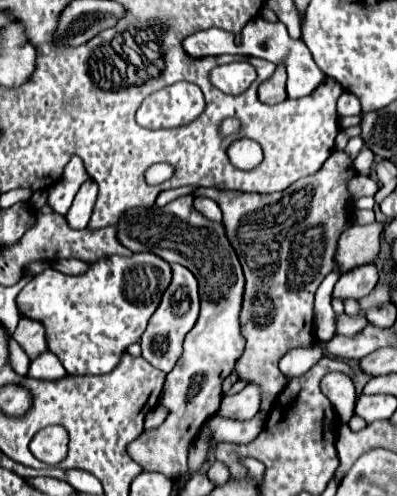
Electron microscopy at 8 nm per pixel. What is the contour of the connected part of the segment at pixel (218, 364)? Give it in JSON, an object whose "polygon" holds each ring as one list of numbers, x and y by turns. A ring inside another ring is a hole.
{"polygon":[[192,195,178,197,166,207,144,211,146,215,124,215,118,223,118,239,134,253,156,253,168,263,180,263,194,273,200,285,200,317,184,339,178,365,166,375,160,403,170,409,166,421,156,429,144,430,128,445,128,455,143,471,176,479,186,471,188,449,200,427,216,413,222,401,222,381,234,371,234,363,244,351,240,335,240,309,244,275,238,257,224,235,222,223,208,221,192,207]]}

